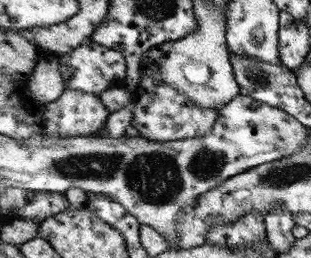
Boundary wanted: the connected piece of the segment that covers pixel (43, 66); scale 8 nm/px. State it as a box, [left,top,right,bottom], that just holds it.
[26,56,65,105]

